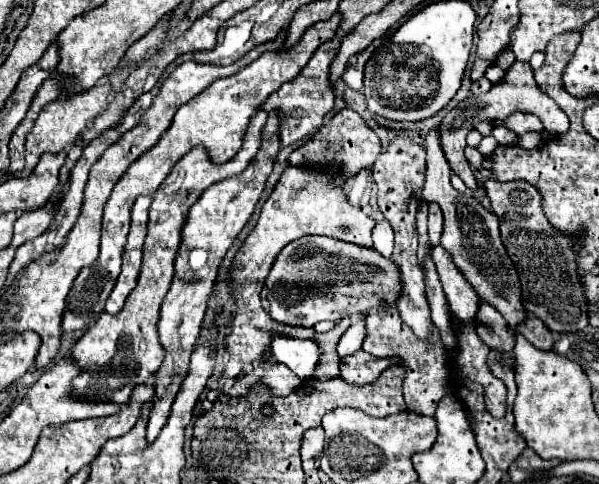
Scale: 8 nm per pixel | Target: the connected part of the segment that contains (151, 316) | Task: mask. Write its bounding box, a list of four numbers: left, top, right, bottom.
[70,109,268,405]

